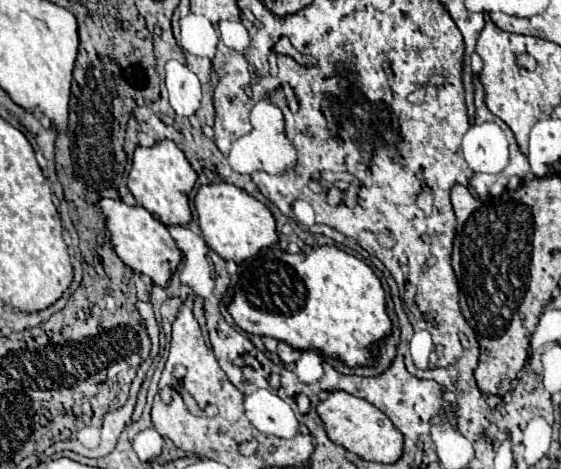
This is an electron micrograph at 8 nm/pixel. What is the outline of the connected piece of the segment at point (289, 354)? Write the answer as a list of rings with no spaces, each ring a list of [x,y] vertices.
[[[278,342],[278,356],[280,356],[280,360],[284,362],[284,364],[294,364],[294,362],[298,362],[298,358],[300,358],[300,352],[298,350],[294,350],[290,344],[286,344],[286,342]]]

